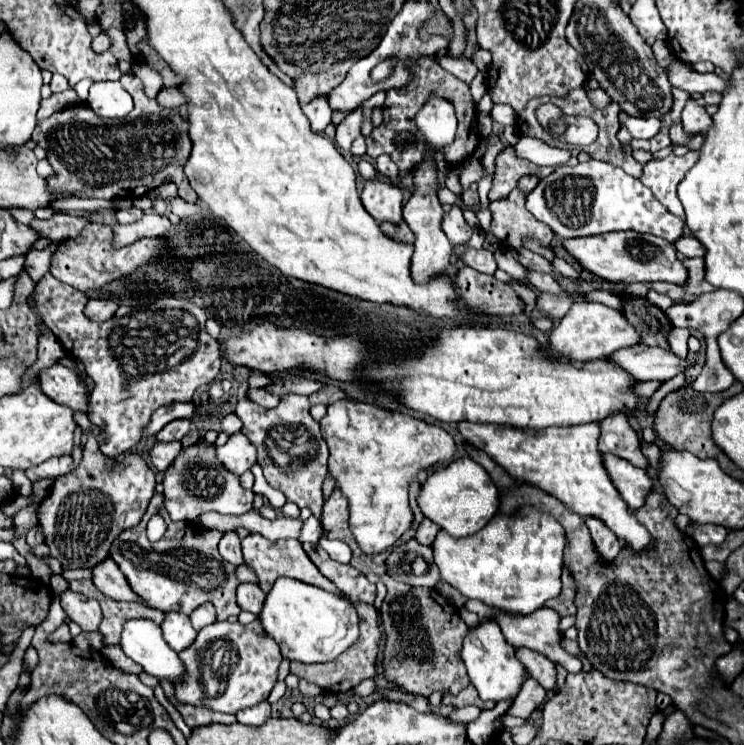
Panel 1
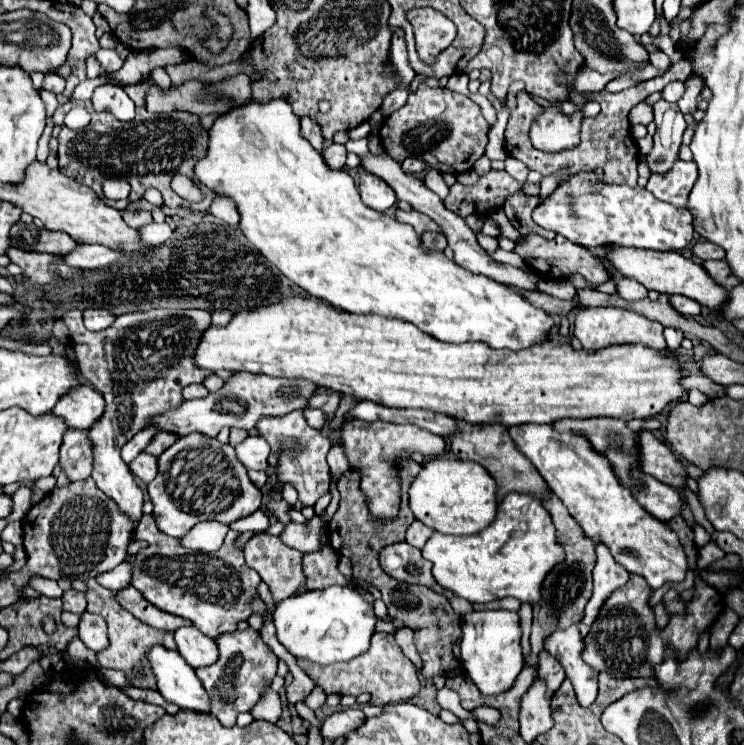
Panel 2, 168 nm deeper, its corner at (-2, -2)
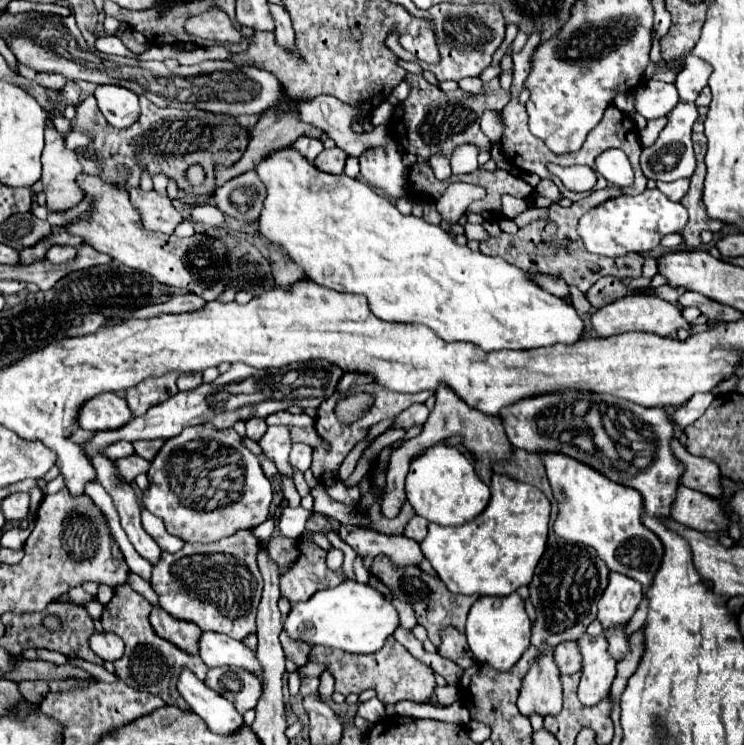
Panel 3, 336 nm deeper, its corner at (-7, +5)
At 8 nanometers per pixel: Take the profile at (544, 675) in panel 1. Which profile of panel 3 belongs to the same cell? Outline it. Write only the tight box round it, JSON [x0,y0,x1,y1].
[554,641,582,675]

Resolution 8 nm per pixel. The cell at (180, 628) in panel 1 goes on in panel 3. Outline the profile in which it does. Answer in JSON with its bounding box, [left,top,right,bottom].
[198,633,262,677]

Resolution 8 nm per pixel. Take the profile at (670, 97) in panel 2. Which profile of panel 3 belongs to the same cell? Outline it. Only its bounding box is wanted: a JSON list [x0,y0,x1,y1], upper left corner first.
[636,81,678,119]

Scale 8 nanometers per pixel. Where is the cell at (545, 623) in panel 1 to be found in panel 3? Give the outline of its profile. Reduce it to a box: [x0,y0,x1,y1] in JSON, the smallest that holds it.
[578,633,616,705]

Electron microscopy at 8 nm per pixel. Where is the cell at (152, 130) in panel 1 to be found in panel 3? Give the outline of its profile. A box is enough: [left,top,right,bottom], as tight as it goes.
[72,95,248,195]

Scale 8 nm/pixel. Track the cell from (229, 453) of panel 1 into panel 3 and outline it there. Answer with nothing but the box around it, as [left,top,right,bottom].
[258,427,294,479]

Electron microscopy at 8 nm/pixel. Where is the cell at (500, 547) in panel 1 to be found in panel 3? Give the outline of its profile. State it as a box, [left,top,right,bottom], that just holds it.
[420,475,550,597]

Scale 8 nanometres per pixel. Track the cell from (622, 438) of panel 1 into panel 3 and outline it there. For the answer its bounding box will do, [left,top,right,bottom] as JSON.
[670,439,722,497]

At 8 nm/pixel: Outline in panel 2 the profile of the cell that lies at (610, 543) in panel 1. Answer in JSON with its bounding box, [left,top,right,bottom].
[581,544,629,624]

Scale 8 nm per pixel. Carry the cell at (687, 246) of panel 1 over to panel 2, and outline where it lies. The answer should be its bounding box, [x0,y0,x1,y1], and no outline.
[693,242,725,260]

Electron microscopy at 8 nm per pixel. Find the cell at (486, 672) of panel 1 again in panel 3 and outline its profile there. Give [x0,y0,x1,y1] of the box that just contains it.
[466,593,530,671]

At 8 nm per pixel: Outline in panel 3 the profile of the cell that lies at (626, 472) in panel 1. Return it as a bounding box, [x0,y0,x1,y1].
[670,485,728,533]

